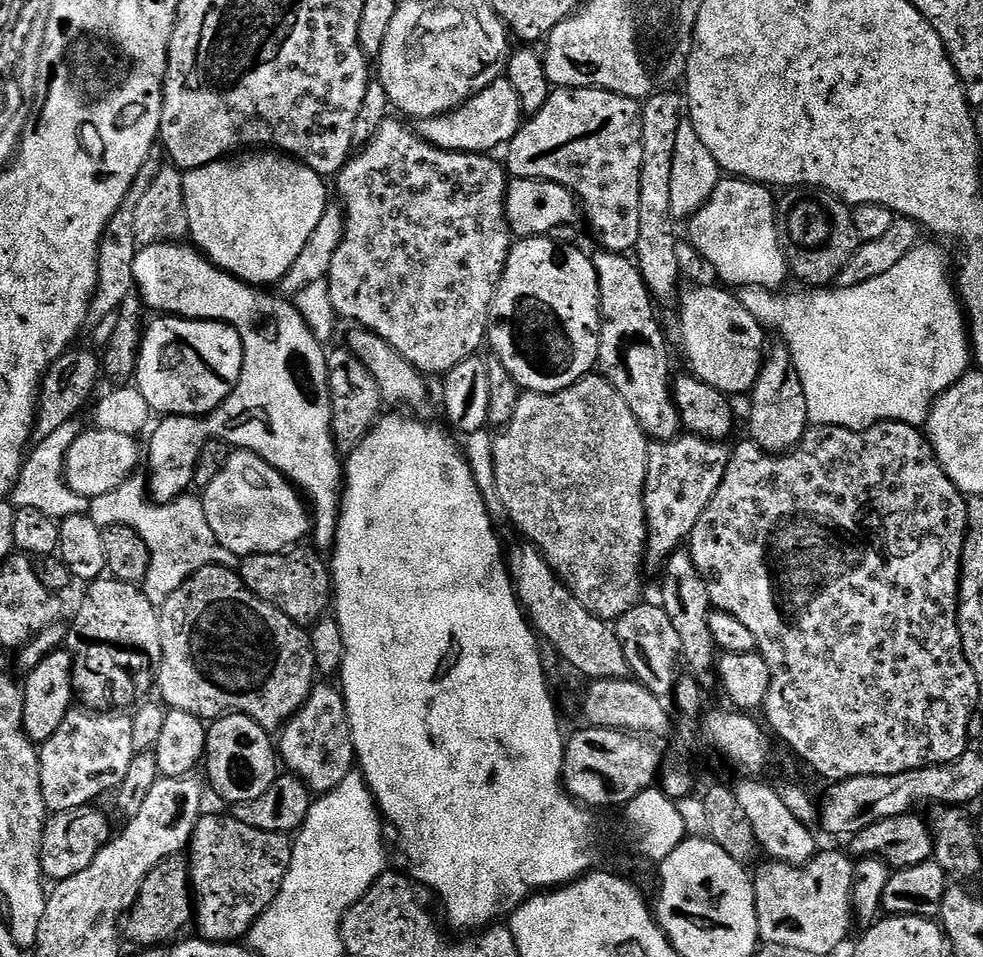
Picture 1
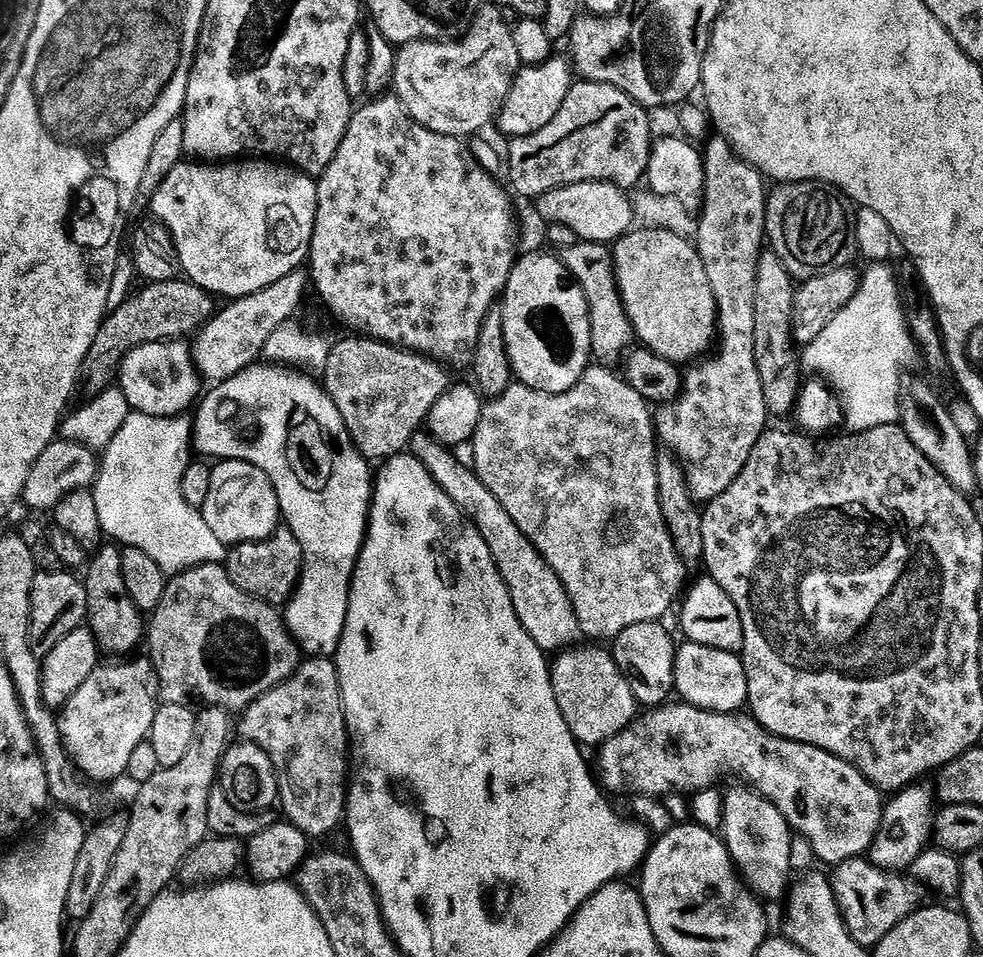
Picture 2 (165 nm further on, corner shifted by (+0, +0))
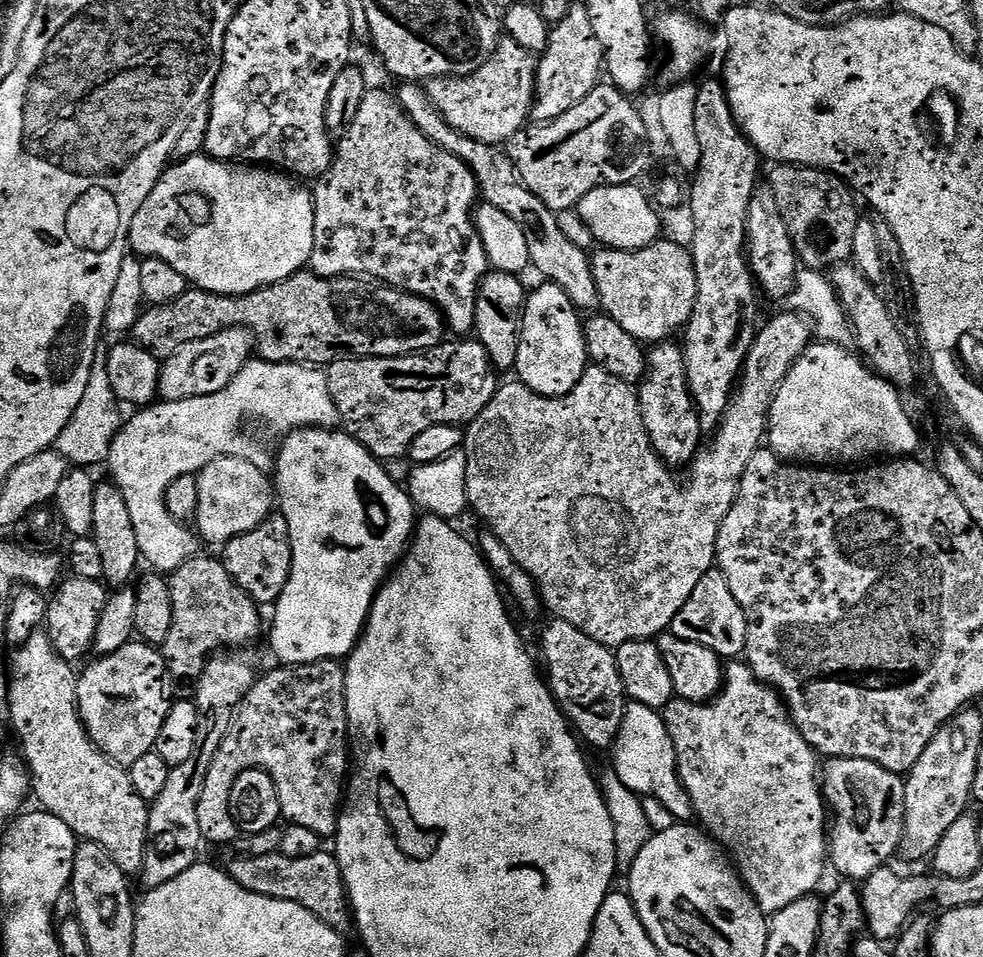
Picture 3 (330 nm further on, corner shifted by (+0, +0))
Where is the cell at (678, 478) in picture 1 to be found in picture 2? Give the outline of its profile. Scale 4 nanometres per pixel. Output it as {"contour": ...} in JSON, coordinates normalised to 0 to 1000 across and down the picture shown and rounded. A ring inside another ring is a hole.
{"contour":[[[728,140],[719,147],[718,154],[715,156],[715,166],[717,173],[717,201],[716,201],[716,218],[714,218],[709,236],[709,245],[706,248],[706,254],[710,265],[714,270],[714,278],[718,278],[718,290],[722,290],[722,303],[726,303],[726,311],[728,312],[728,326],[730,329],[730,364],[732,359],[732,370],[726,376],[715,375],[707,382],[701,383],[695,390],[696,409],[684,422],[673,422],[666,427],[665,431],[665,451],[671,460],[677,464],[679,471],[687,478],[692,484],[694,491],[698,497],[698,504],[702,510],[704,521],[713,529],[719,527],[726,520],[730,520],[730,516],[739,516],[739,512],[743,512],[743,508],[747,504],[747,499],[751,499],[751,495],[755,495],[755,491],[759,487],[759,483],[763,483],[763,474],[767,470],[767,466],[771,466],[771,458],[775,458],[777,451],[782,450],[783,436],[779,428],[779,415],[775,413],[775,395],[771,392],[771,378],[767,374],[767,307],[769,306],[769,279],[773,273],[773,264],[779,255],[779,215],[781,214],[781,201],[778,185],[773,183],[771,177],[763,173],[752,163],[745,152],[737,145],[736,142]]]}

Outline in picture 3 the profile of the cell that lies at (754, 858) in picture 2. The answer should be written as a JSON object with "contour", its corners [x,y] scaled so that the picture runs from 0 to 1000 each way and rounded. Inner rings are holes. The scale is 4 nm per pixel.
{"contour":[[[745,692],[738,697],[737,717],[727,729],[718,736],[707,736],[701,731],[686,729],[673,741],[673,747],[682,763],[682,771],[688,781],[688,807],[692,810],[692,817],[696,820],[698,830],[702,832],[707,856],[714,862],[715,868],[719,869],[743,896],[749,910],[753,912],[753,918],[757,921],[757,927],[764,932],[773,950],[779,955],[784,955],[791,951],[800,951],[800,947],[804,947],[804,943],[812,943],[812,938],[827,935],[831,931],[830,927],[833,926],[834,918],[838,915],[838,903],[840,907],[844,899],[842,889],[844,845],[838,835],[836,798],[832,793],[832,787],[824,781],[816,771],[814,764],[806,758],[806,750],[802,747],[801,739],[793,730],[789,720],[770,711],[760,693]]]}

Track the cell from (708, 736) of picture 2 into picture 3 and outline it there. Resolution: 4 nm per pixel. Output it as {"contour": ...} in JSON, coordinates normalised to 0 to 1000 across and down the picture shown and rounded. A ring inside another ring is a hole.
{"contour":[[[843,793],[836,803],[836,822],[838,835],[844,845],[844,877],[842,889],[845,906],[856,911],[863,922],[878,922],[894,907],[900,906],[908,893],[915,891],[920,875],[920,856],[922,855],[921,812],[915,807],[906,807],[893,796],[884,794],[847,794]]]}

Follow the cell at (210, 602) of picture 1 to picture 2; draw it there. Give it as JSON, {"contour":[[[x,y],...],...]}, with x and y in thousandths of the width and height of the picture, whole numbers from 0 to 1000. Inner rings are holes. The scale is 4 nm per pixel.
{"contour":[[[207,589],[180,598],[170,607],[165,627],[149,652],[149,677],[150,673],[161,715],[163,711],[162,730],[199,742],[227,740],[233,746],[247,745],[275,721],[290,715],[307,693],[305,674],[293,659],[286,636],[242,617],[228,589]]]}

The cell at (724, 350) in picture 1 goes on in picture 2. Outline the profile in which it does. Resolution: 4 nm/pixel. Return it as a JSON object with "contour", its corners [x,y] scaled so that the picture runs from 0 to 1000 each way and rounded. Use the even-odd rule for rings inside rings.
{"contour":[[[680,239],[644,240],[627,252],[623,272],[627,275],[627,294],[635,311],[635,323],[639,326],[643,344],[647,346],[647,355],[655,358],[652,361],[658,367],[689,382],[711,377],[717,371],[715,368],[723,359],[725,363],[729,354],[730,329],[726,303],[722,303],[722,290],[718,290],[718,278],[714,278],[707,254],[701,248]]]}

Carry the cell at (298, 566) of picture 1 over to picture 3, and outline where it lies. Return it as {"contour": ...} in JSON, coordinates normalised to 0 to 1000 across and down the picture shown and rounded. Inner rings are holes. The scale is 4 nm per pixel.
{"contour":[[[284,537],[272,539],[258,554],[250,558],[242,558],[230,569],[227,569],[226,588],[228,595],[238,604],[238,608],[261,633],[280,632],[281,627],[291,617],[291,608],[295,608],[297,595],[297,567],[295,566],[295,550],[291,550],[291,541]]]}

